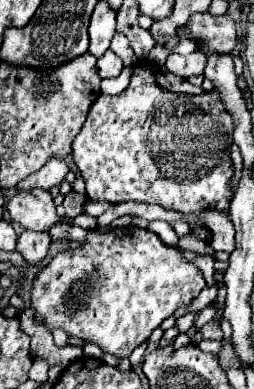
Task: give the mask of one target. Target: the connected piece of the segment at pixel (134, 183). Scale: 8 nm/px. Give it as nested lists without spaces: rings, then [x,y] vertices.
[[[141,63],[135,67],[135,73],[131,77],[131,83],[129,87],[119,93],[119,95],[99,95],[97,101],[93,103],[89,115],[87,115],[87,121],[81,129],[81,133],[75,137],[73,141],[73,159],[75,159],[75,165],[79,167],[79,173],[81,177],[85,179],[87,183],[87,197],[89,199],[95,199],[95,201],[107,201],[107,203],[119,203],[119,201],[141,201],[141,203],[157,203],[161,205],[163,209],[167,211],[179,211],[185,215],[185,221],[189,223],[191,227],[191,233],[197,235],[201,241],[211,241],[211,229],[201,221],[201,211],[207,211],[207,209],[219,209],[219,211],[229,211],[229,201],[233,197],[233,191],[231,191],[231,177],[233,177],[233,161],[229,157],[229,143],[231,143],[231,131],[233,131],[233,121],[231,117],[227,117],[225,121],[221,121],[221,117],[227,117],[225,113],[225,105],[221,101],[221,95],[219,91],[209,91],[209,93],[201,93],[201,95],[183,95],[183,93],[171,93],[171,91],[163,91],[157,83],[155,83],[155,69],[149,65],[149,63]]]

